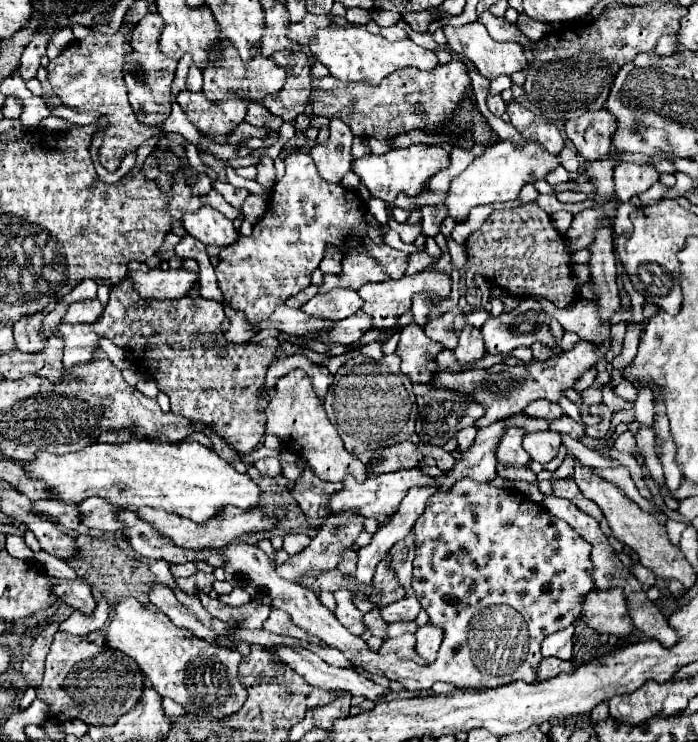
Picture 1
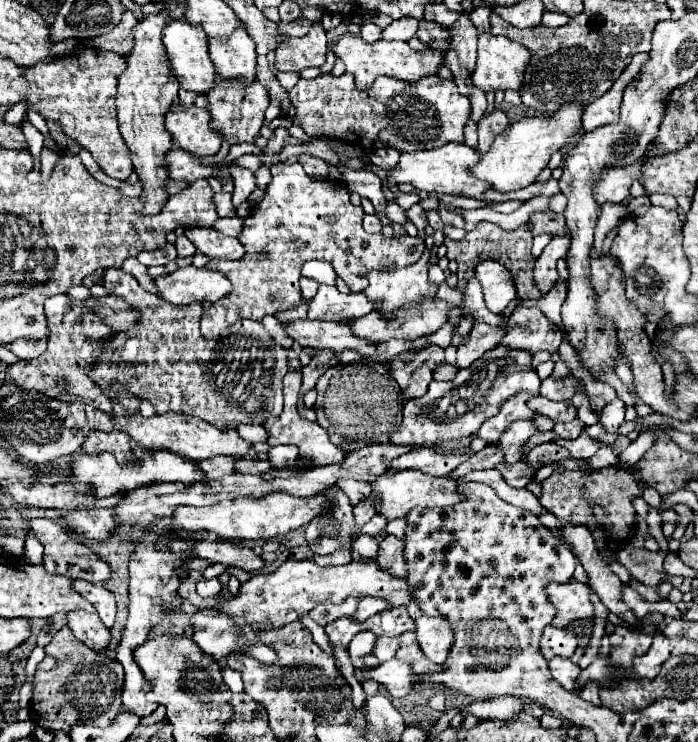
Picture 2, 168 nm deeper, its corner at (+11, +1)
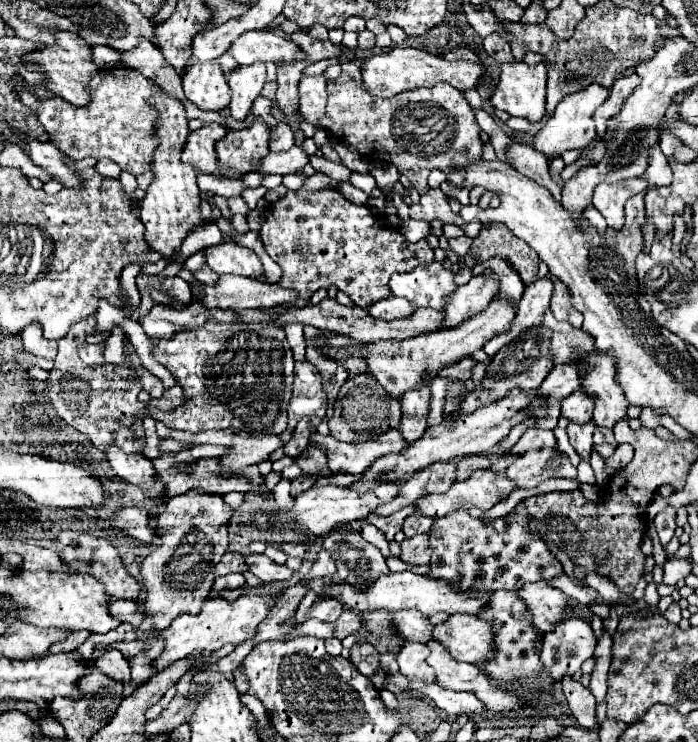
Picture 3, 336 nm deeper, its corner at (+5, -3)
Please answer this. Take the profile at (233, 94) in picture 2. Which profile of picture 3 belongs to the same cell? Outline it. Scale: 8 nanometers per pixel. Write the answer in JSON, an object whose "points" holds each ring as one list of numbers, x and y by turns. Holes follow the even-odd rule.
{"points":[[255,118,251,130,229,130,227,136,217,142,215,150,223,174,241,178,253,172,269,154,269,130]]}

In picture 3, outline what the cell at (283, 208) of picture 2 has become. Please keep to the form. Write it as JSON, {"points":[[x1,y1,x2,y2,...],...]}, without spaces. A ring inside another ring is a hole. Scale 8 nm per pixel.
{"points":[[301,188,297,192,287,192,275,204,267,206,259,234,267,254,283,268,279,286,299,290,299,306,305,306,315,290,329,288,333,284,343,290,355,306,369,308,391,296,389,278,395,272,413,272,417,266,427,266,433,262,433,248,427,244,427,240,419,240,417,244,407,242,399,230,391,228,385,216,377,218,369,206,357,206,345,200,335,188,319,192,307,192]]}

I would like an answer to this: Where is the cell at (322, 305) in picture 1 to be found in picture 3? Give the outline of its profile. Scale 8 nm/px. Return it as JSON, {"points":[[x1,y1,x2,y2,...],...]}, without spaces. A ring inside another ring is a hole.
{"points":[[387,298,383,302,377,302,375,306,367,308,369,314,373,314,373,318,383,318,383,320,397,320,397,318,407,318,415,312,417,308,411,306,409,300,405,298]]}

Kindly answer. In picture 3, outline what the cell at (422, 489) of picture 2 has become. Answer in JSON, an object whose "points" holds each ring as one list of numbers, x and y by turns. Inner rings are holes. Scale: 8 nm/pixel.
{"points":[[477,470,469,480,455,482,447,494,429,494,427,498,419,498,415,504,421,514,441,518,455,510,489,510,499,504,503,496,509,496,515,488,517,484,511,482,505,472,495,474,493,470]]}

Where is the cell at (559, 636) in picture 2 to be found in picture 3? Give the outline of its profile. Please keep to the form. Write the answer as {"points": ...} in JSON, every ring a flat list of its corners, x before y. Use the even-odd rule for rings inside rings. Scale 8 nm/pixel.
{"points":[[561,620,555,630,543,634,541,662,555,680,561,680,573,676,581,664,593,656,595,644,597,638,585,620]]}

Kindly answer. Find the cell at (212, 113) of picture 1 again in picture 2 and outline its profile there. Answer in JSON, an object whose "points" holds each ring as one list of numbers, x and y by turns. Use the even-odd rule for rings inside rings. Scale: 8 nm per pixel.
{"points":[[173,110,165,116,165,128,177,146,195,156,213,156,221,148,221,134,209,128,207,110]]}

